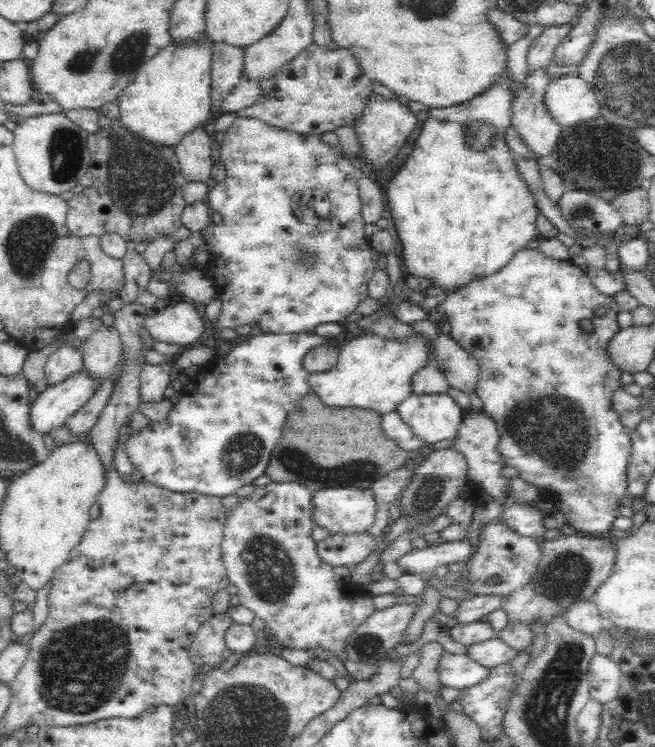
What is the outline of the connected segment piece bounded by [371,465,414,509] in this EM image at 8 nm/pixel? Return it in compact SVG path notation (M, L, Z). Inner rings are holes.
M408 465L391 470L386 476L372 483L371 489L375 493L378 509L387 507L390 502L398 502L401 492L407 487L414 471L406 466Z

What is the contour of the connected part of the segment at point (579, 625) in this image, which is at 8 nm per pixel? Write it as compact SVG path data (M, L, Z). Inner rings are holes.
M593 599L577 601L568 608L565 617L572 628L593 637L597 637L606 625Z

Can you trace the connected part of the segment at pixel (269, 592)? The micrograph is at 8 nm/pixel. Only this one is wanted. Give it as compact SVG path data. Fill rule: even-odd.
M270 481L270 483L265 485L260 485L255 489L254 492L250 493L245 498L241 498L238 504L236 504L232 509L227 510L227 517L224 526L224 540L221 544L222 557L224 558L224 567L227 571L227 577L230 579L230 583L238 589L237 596L240 601L240 606L248 608L256 617L262 618L266 622L267 630L275 634L275 636L280 640L285 648L298 648L306 650L307 648L324 648L328 650L332 656L336 659L340 659L342 665L340 670L344 675L352 675L355 681L361 679L368 679L375 674L376 667L372 665L362 665L361 663L356 663L350 661L347 656L345 656L345 646L347 645L347 638L374 612L377 608L374 605L373 597L366 588L358 590L354 583L346 581L344 577L336 576L334 574L333 566L323 562L320 559L319 554L316 549L316 542L311 538L310 533L315 526L314 516L311 516L312 505L311 496L314 492L310 492L310 488L306 486L300 486L300 484L294 484L294 482L283 482L280 484L279 481Z

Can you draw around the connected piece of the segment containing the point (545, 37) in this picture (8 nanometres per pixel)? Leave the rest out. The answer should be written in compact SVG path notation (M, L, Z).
M571 23L560 25L548 25L534 38L527 50L527 67L529 72L537 69L546 69L554 61L554 49L556 49L562 38L572 28Z

